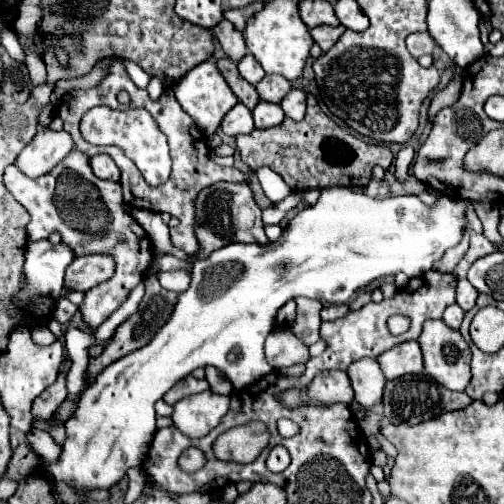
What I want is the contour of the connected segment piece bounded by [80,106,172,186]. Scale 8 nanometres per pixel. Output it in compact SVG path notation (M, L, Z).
M94 106L88 110L80 122L80 132L82 136L96 146L120 146L128 156L134 160L138 170L142 170L142 175L150 186L158 186L170 178L170 154L168 154L168 144L166 136L158 130L156 122L146 110L138 108L128 108L128 110L114 110L108 106Z

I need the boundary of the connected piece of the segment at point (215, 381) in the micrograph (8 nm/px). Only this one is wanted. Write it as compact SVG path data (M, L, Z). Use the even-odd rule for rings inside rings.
M206 366L206 380L210 382L210 390L214 394L222 394L222 396L228 396L232 394L232 384L226 376L222 376L214 366Z

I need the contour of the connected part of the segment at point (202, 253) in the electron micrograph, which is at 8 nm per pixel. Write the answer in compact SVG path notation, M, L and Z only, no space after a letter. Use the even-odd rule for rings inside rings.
M218 182L208 188L204 188L196 198L196 222L194 222L194 234L200 242L198 254L190 256L186 262L192 264L194 260L206 258L212 250L218 250L222 246L228 246L232 242L256 242L256 244L268 244L270 240L264 234L264 228L250 230L250 226L264 226L260 208L254 202L252 190L248 184L234 184L234 182Z

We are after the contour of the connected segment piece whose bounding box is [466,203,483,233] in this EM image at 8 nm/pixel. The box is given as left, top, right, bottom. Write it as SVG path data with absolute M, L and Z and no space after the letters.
M472 203L468 205L468 209L466 209L466 217L468 220L468 227L476 232L476 233L483 233L482 223L477 217L475 210L473 209L474 206Z

